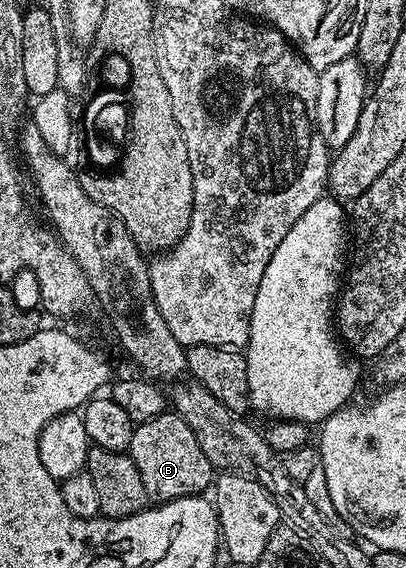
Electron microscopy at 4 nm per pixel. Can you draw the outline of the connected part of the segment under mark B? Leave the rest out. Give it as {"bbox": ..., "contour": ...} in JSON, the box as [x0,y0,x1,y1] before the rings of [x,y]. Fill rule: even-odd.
{"bbox":[128,412,216,503],"contour":[[[173,412],[137,423],[128,453],[140,472],[140,480],[144,480],[147,499],[155,503],[171,502],[193,494],[205,495],[216,477],[216,468],[208,456],[204,456],[200,440],[196,440],[192,428],[188,428],[185,420]]]}

